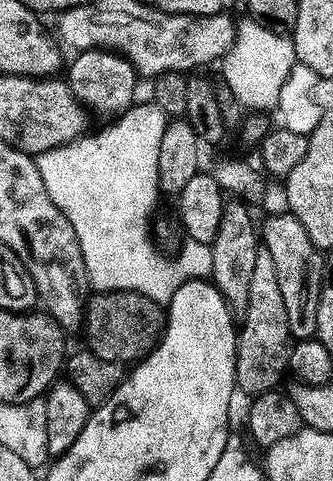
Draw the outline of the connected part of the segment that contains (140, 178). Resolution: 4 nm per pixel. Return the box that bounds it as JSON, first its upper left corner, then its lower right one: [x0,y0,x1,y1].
[37,100,212,304]

